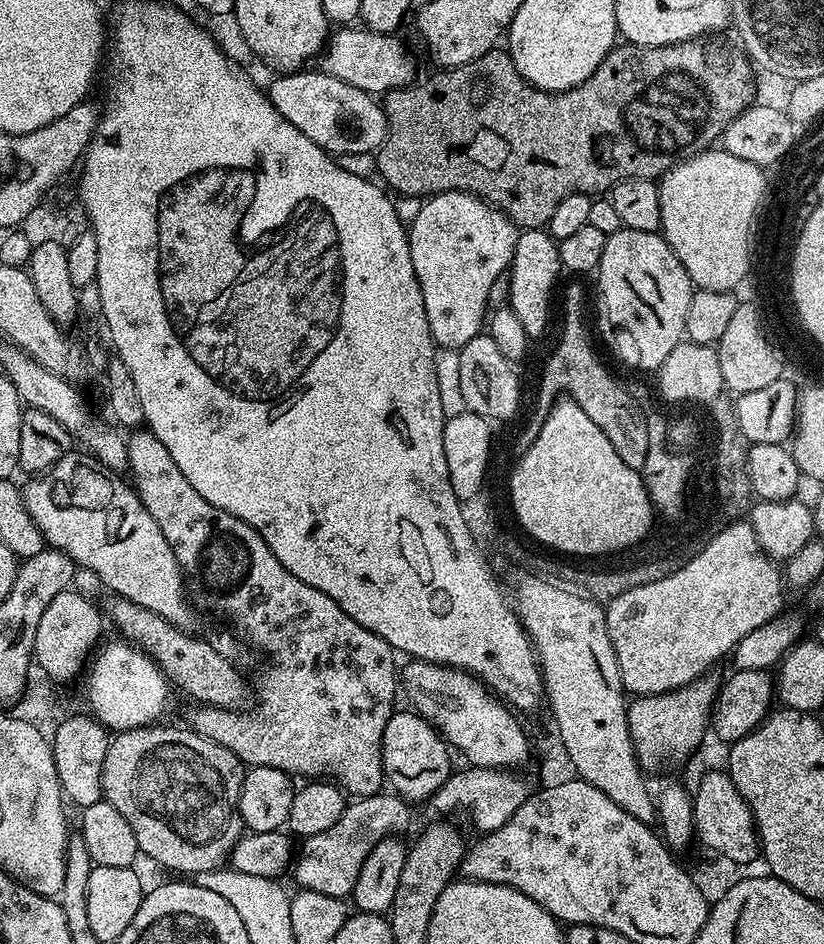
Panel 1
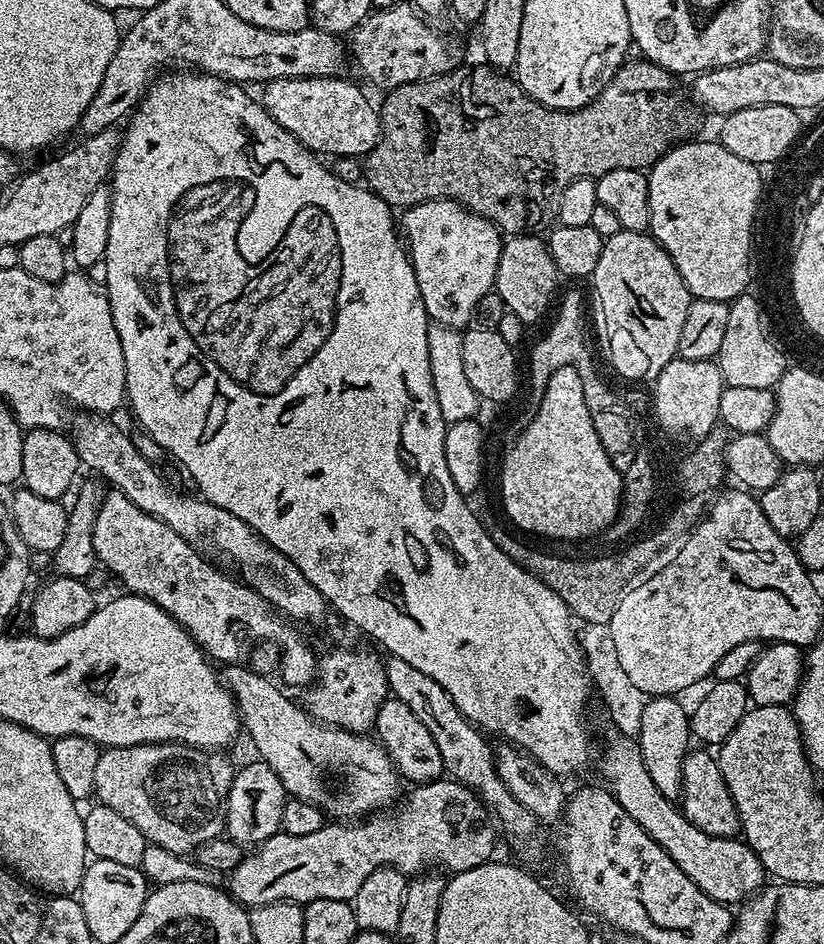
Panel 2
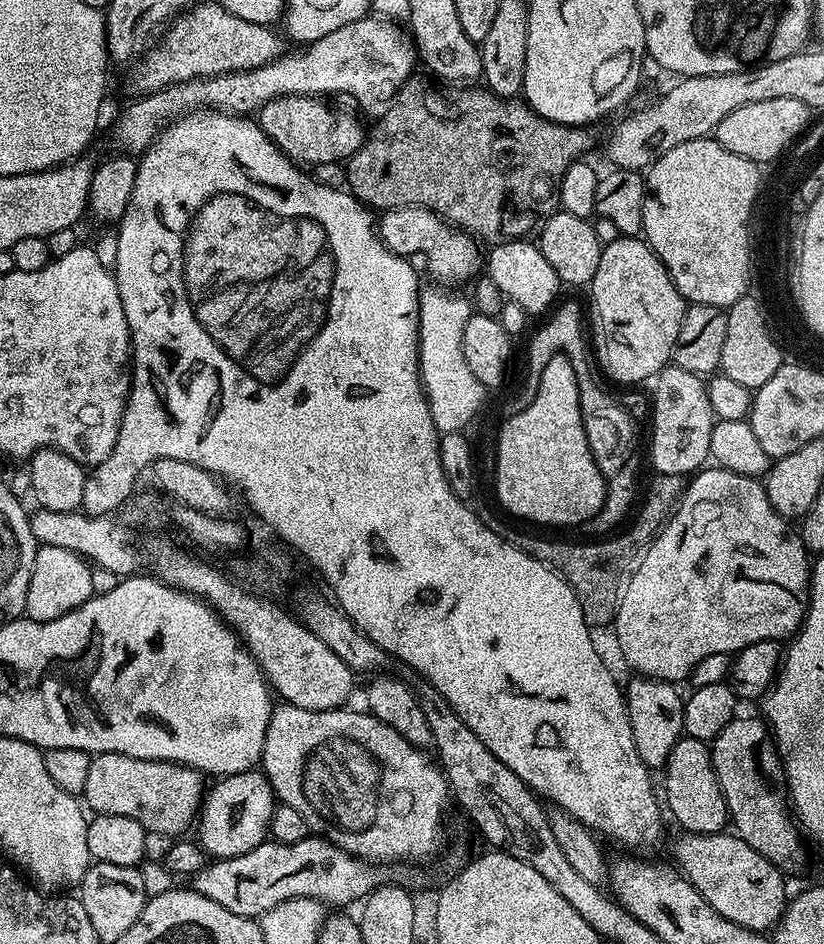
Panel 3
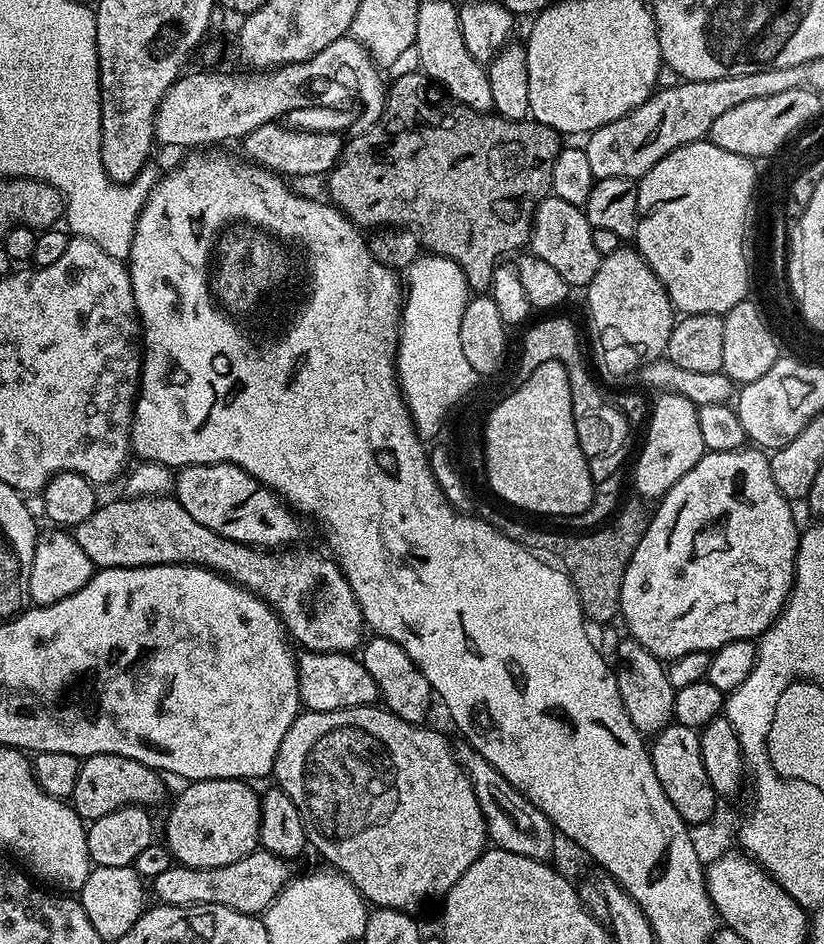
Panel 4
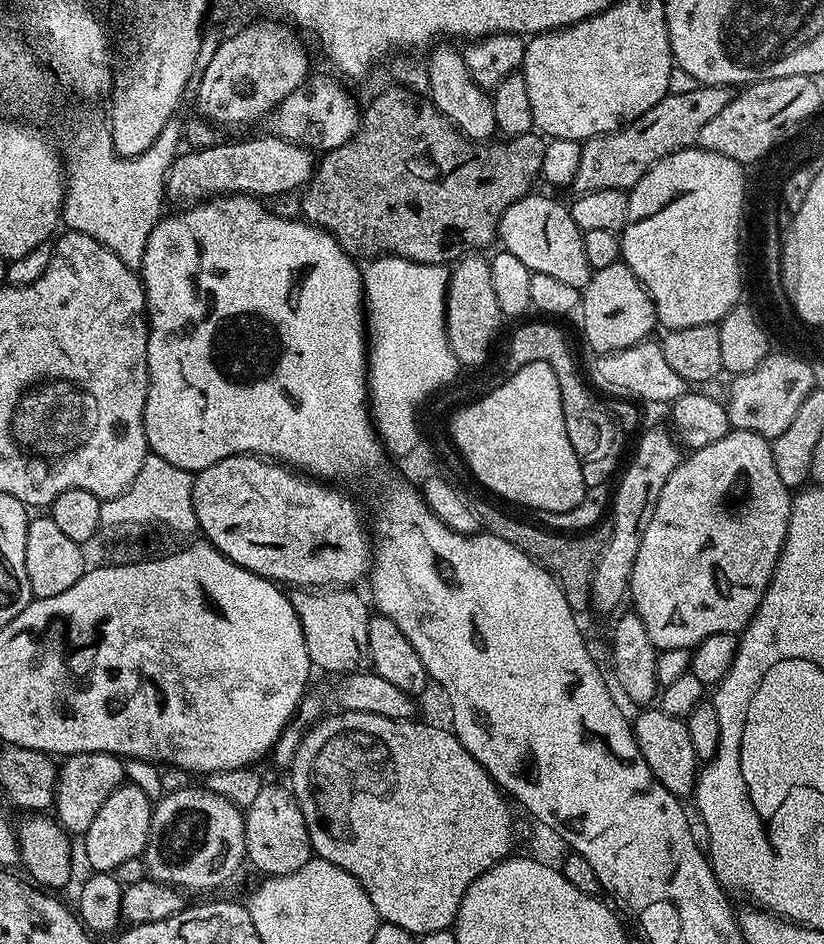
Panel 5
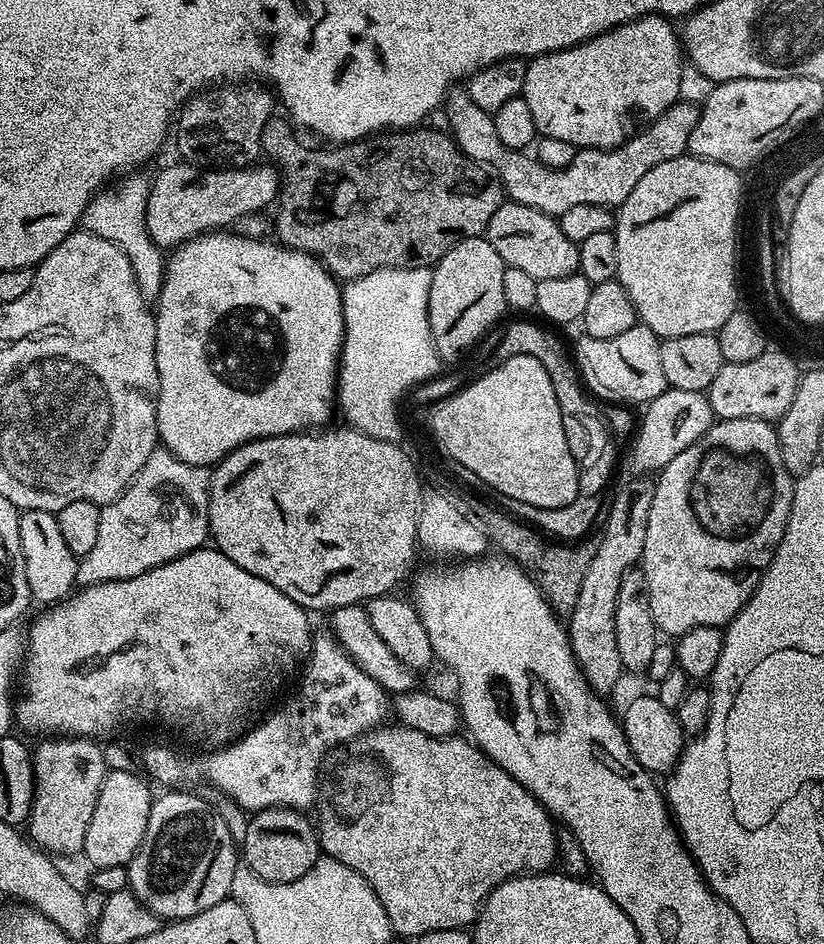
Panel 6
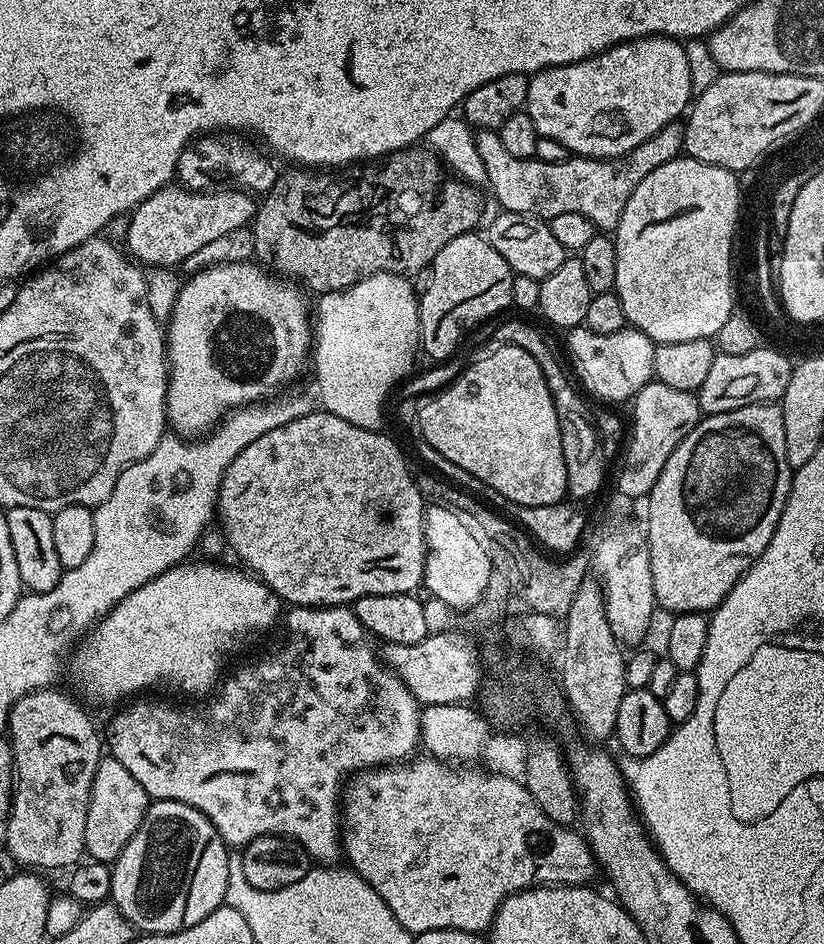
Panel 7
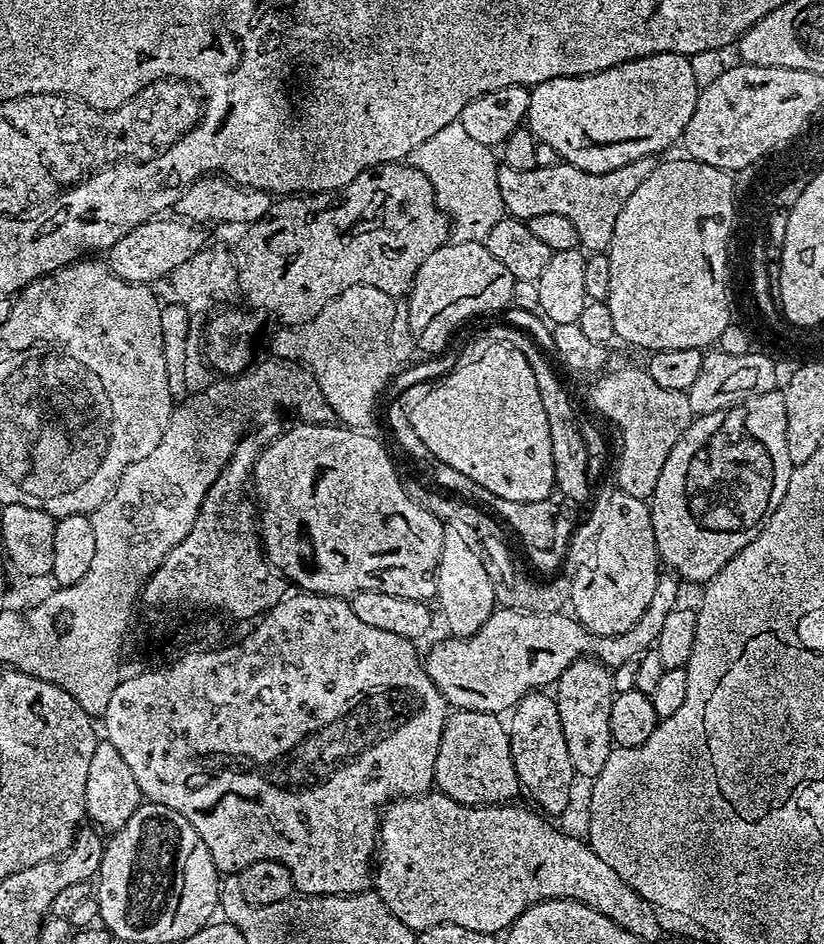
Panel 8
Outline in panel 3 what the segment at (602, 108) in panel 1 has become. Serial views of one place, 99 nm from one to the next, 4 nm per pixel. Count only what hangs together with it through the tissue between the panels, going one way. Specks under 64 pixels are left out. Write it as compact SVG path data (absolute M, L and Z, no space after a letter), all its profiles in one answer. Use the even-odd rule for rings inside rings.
M410 78L396 91L396 97L392 104L375 121L376 124L364 137L364 144L357 150L352 159L347 161L348 185L353 196L361 204L369 209L387 210L389 208L428 208L449 224L471 234L473 237L481 236L484 240L491 242L503 242L505 240L519 240L529 235L532 227L537 227L541 219L540 211L548 204L548 199L555 197L558 192L558 185L563 178L564 171L574 162L579 161L584 151L591 146L592 140L588 137L589 129L584 126L573 126L570 124L559 124L553 120L542 118L527 103L517 102L512 98L496 96L487 90L476 90L474 86L440 86L444 88L431 88L424 80Z

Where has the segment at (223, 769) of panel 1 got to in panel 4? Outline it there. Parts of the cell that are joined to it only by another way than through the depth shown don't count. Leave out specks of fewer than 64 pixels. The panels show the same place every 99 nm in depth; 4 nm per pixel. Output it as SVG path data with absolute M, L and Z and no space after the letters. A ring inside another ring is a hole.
M118 754L90 756L80 765L78 783L74 785L70 803L81 820L91 822L119 808L153 806L164 796L163 779L165 777L157 769L134 762L134 758L122 758Z

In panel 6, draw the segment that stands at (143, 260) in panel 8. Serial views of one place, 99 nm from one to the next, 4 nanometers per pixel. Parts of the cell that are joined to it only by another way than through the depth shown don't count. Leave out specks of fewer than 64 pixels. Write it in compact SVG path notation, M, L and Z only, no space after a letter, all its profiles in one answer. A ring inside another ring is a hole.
M187 162L175 163L162 169L148 189L146 230L161 250L171 250L177 244L185 244L187 240L193 240L195 236L202 236L206 232L227 229L235 225L240 216L265 211L280 195L281 175L268 162L257 162L251 166L212 166L207 170Z

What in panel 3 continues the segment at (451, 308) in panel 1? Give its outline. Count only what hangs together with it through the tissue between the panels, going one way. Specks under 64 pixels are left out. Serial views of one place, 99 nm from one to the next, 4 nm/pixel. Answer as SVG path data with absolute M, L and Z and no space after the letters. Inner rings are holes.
M389 208L378 220L380 240L394 254L405 258L411 252L421 252L428 259L432 272L446 280L468 280L476 271L481 271L482 256L476 253L473 237L451 225L428 208Z

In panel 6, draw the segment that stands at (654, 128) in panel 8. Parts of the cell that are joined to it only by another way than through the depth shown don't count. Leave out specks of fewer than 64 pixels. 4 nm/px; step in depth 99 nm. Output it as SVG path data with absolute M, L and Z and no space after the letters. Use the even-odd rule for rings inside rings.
M659 14L651 16L639 16L637 20L631 20L629 24L619 24L617 28L611 28L609 32L603 32L584 40L581 44L575 44L569 48L563 48L557 52L547 52L541 56L533 56L527 61L526 82L522 93L526 106L530 106L530 114L534 118L534 126L541 137L549 136L558 138L559 141L570 142L576 149L582 148L617 148L629 138L635 136L645 124L651 124L658 119L670 105L677 103L680 96L680 60L682 64L682 44L678 39L678 32L672 29L673 21Z

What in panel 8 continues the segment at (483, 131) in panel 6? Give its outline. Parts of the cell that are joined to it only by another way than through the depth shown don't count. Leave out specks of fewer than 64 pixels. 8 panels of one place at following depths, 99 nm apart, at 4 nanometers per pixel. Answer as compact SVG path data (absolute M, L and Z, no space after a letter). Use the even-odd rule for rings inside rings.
M647 156L626 166L618 166L618 170L610 170L606 174L590 174L586 170L578 170L578 166L563 162L534 170L501 167L498 186L502 190L504 210L509 217L527 222L530 218L538 218L538 214L563 214L577 227L580 248L585 253L607 253L614 238L618 214L622 214L622 206L626 206L634 190L638 190L638 186L654 174L657 163L656 156Z

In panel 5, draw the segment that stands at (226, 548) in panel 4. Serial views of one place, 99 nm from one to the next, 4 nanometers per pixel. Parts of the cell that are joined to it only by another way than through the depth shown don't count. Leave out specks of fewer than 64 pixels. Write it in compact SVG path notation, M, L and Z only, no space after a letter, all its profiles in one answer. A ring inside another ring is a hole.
M351 587L327 590L296 590L290 596L294 610L302 622L302 634L317 669L324 672L361 671L369 663L368 621L370 608Z

